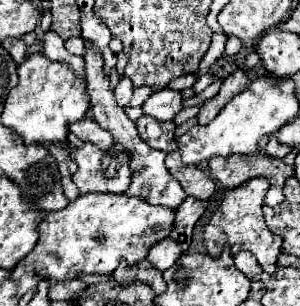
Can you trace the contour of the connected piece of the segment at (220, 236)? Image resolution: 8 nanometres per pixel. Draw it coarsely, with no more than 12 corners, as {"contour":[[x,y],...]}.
{"contour":[[267,180],[225,192],[203,232],[207,254],[253,252],[277,272],[281,236],[261,212]]}

